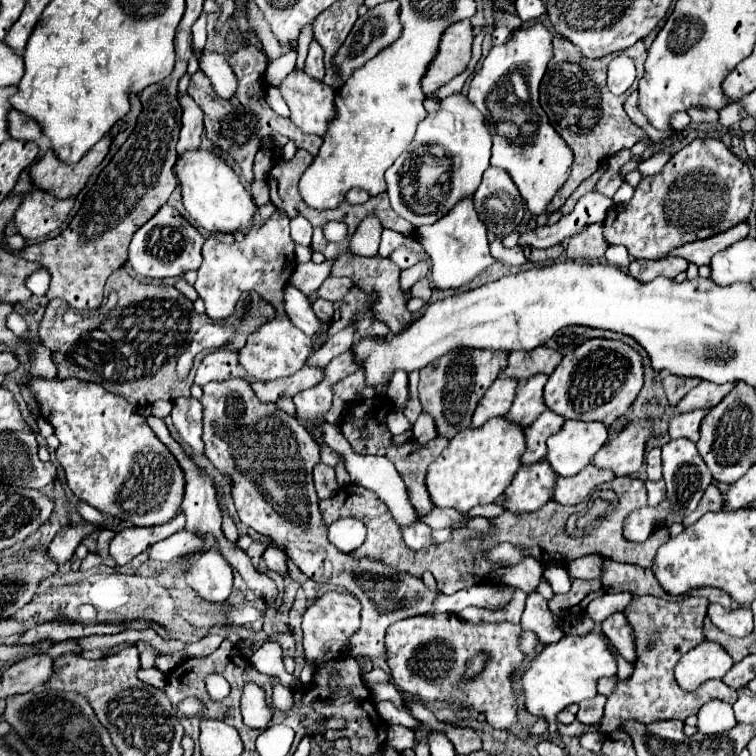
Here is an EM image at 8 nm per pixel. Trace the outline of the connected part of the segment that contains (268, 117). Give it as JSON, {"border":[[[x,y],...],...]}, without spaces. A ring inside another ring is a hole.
{"border":[[[245,46],[245,48],[239,48],[237,52],[233,52],[229,62],[231,62],[233,72],[237,74],[237,80],[239,80],[239,86],[241,86],[233,100],[221,100],[213,92],[213,86],[211,86],[209,78],[203,72],[197,72],[191,78],[191,86],[189,86],[191,98],[205,112],[205,132],[207,132],[207,138],[213,142],[213,146],[217,146],[221,150],[227,150],[227,152],[231,148],[231,158],[241,166],[243,176],[245,176],[247,182],[253,180],[253,156],[255,156],[255,152],[259,148],[259,140],[263,136],[271,136],[273,132],[277,132],[277,126],[279,126],[279,132],[285,132],[285,136],[295,140],[295,144],[299,148],[305,148],[307,152],[311,152],[315,156],[323,140],[319,136],[301,132],[301,128],[297,128],[289,118],[283,118],[283,116],[275,114],[271,110],[271,106],[265,102],[265,86],[261,82],[263,72],[265,72],[265,56],[261,56],[261,52],[255,52],[253,46],[251,48]],[[231,102],[235,102],[235,104],[231,104]],[[223,122],[227,122],[227,140],[225,140],[225,132],[223,132],[225,130]]]}

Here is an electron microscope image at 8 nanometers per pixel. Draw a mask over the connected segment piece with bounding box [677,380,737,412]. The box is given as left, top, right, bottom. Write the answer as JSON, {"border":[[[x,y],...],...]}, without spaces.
{"border":[[[701,380],[691,392],[685,394],[685,398],[677,404],[679,412],[691,412],[695,408],[713,408],[715,404],[719,404],[723,400],[723,396],[727,396],[731,392],[731,388],[737,382],[729,382],[729,384],[713,384],[709,380]]]}

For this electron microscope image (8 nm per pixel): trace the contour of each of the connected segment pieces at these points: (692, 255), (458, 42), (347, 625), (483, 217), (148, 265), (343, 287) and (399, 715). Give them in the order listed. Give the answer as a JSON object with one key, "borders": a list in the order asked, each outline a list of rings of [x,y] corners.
{"borders":[[[[741,222],[725,232],[719,232],[719,234],[713,234],[705,240],[695,240],[695,242],[689,242],[689,244],[683,244],[681,248],[673,250],[671,254],[673,256],[683,256],[687,262],[695,262],[697,266],[701,264],[709,264],[711,256],[723,248],[729,248],[731,244],[743,240],[745,236],[749,234],[749,224],[747,222]]],[[[461,20],[445,30],[437,58],[431,62],[421,86],[427,96],[435,94],[443,84],[451,82],[455,76],[467,70],[467,64],[473,56],[473,24]]],[[[327,592],[321,598],[317,598],[303,614],[303,648],[305,648],[305,662],[313,668],[313,672],[321,672],[327,664],[333,664],[337,660],[343,660],[349,656],[349,640],[353,632],[361,626],[361,604],[351,594],[339,594],[339,592]]],[[[499,168],[485,170],[483,182],[473,194],[473,206],[479,220],[497,236],[507,236],[517,230],[525,214],[517,186],[509,180],[509,174]]],[[[163,206],[149,222],[145,222],[131,240],[129,262],[139,276],[169,278],[181,276],[187,270],[197,270],[201,264],[201,246],[205,238],[191,226],[175,208]]],[[[327,278],[321,288],[317,290],[315,298],[325,298],[331,302],[341,300],[349,290],[353,288],[353,282],[349,278]]],[[[379,702],[377,704],[377,710],[379,710],[379,716],[387,722],[388,725],[402,725],[413,730],[421,730],[423,724],[413,718],[411,714],[407,712],[401,712],[393,706],[393,702]]]]}

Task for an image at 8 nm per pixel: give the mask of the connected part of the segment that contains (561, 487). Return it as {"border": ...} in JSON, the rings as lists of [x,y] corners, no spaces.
{"border":[[[587,464],[577,476],[567,476],[567,478],[557,480],[553,500],[561,504],[581,504],[597,484],[609,482],[613,478],[615,478],[613,472],[597,470],[597,466]]]}

